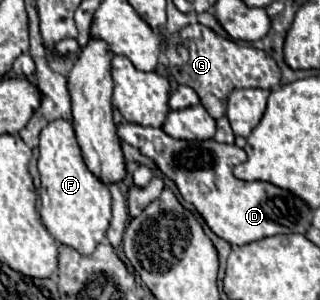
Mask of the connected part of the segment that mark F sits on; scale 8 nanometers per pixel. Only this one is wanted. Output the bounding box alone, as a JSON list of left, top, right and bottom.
[37,119,111,255]

